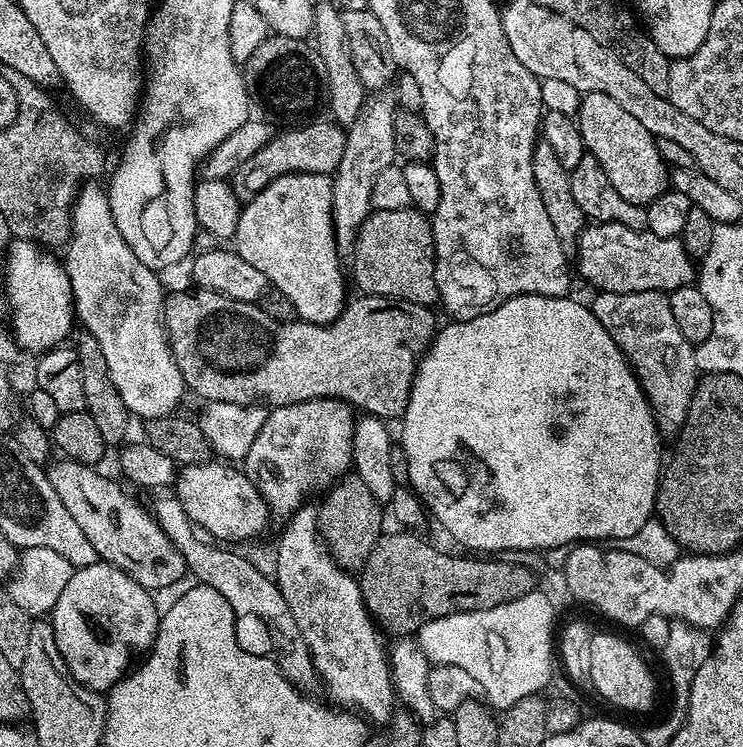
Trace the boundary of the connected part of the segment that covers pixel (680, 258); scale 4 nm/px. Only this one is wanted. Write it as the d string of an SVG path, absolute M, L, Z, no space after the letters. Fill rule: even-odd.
M589 223L576 241L574 268L601 292L663 292L693 283L698 268L677 237L658 238L650 231L635 232L621 224Z

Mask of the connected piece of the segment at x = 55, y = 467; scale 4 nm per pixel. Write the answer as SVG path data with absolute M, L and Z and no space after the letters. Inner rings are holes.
M67 458L53 459L46 471L54 494L62 498L62 506L66 506L70 518L78 522L82 534L86 534L103 563L122 569L134 582L149 590L168 588L186 576L183 556L174 542L163 532L155 515L149 509L147 512L122 485L96 472L100 470L95 467Z

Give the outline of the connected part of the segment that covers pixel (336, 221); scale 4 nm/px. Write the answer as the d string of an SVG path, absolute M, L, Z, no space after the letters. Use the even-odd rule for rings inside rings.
M380 90L365 99L358 118L354 118L352 125L347 127L342 162L338 162L332 176L332 229L341 257L351 257L358 230L362 222L366 222L368 213L373 211L374 178L378 178L382 170L393 167L397 159L394 146L394 118L397 111L395 95L391 91Z

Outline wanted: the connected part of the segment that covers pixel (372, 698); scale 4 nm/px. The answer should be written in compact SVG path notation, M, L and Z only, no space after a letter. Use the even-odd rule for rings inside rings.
M301 506L287 517L284 528L284 533L280 536L280 545L277 543L274 548L274 579L276 585L282 590L282 598L286 598L286 606L290 606L290 614L294 614L294 622L298 622L298 630L302 634L302 638L306 642L308 652L312 655L312 661L316 667L316 675L321 685L325 684L328 687L328 692L340 704L345 704L345 709L355 710L364 720L371 722L373 725L384 724L387 725L394 715L394 709L397 707L398 697L395 688L392 687L392 670L390 667L390 656L380 645L381 633L378 631L377 625L374 623L371 616L368 614L368 609L364 607L364 599L360 593L360 585L357 577L353 573L347 572L346 569L340 567L336 563L334 557L328 552L328 547L325 546L323 540L320 539L320 518L315 507Z

